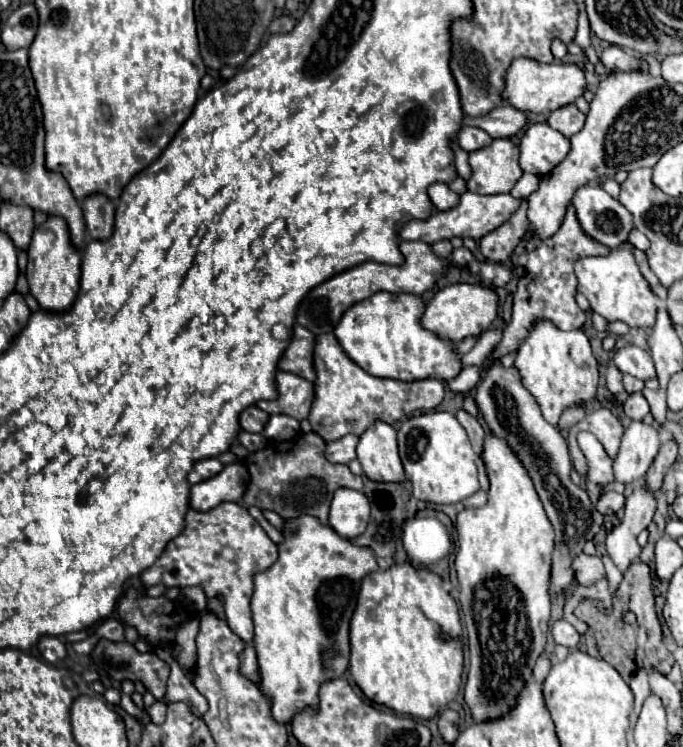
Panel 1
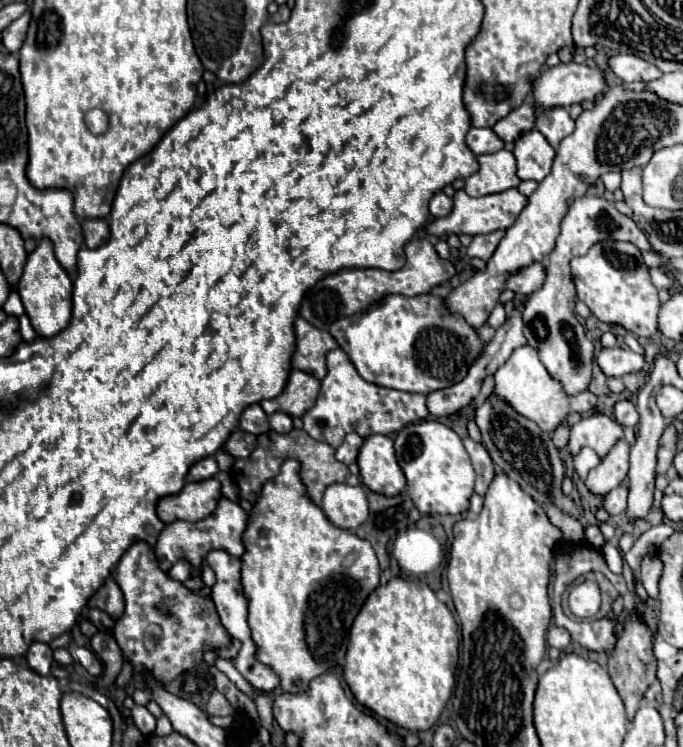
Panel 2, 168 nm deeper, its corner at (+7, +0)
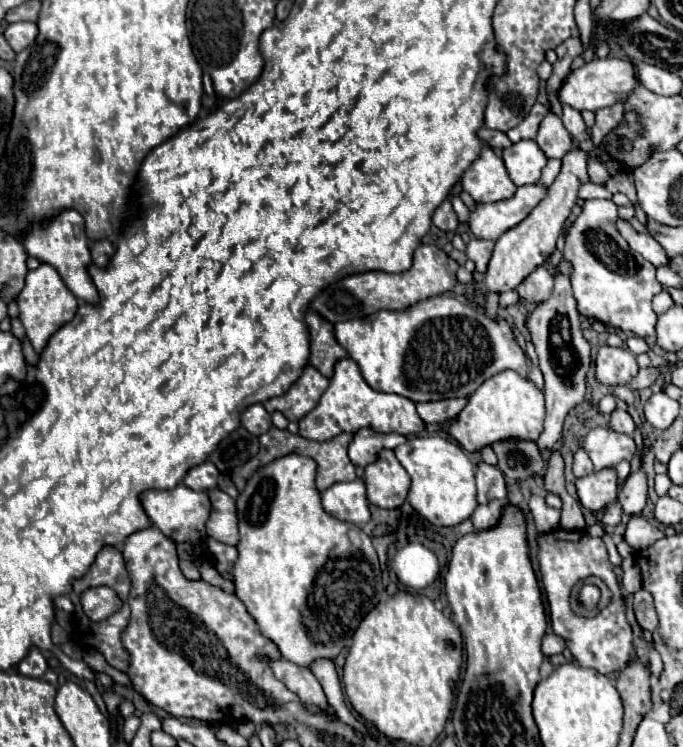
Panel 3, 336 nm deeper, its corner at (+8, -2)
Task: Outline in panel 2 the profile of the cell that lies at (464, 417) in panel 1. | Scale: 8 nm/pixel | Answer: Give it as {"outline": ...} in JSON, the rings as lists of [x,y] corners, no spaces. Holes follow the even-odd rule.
{"outline":[[[464,438],[464,446],[466,446],[466,452],[470,454],[472,466],[476,470],[476,494],[484,496],[490,482],[496,476],[496,466],[494,466],[492,458],[488,456],[488,452],[486,452],[486,448],[482,444],[474,442],[472,438]]]}

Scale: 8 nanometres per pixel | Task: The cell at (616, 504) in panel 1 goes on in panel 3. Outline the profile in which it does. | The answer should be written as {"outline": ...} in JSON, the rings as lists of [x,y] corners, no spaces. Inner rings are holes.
{"outline":[[[635,470],[627,476],[627,480],[619,488],[617,504],[621,504],[623,514],[641,514],[647,498],[647,478],[643,470]]]}

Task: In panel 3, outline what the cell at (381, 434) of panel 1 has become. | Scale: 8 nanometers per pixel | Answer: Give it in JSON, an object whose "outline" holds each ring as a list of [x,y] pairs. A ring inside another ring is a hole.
{"outline":[[[381,450],[377,460],[365,466],[367,498],[379,508],[399,508],[409,492],[409,476],[397,462],[393,450]]]}

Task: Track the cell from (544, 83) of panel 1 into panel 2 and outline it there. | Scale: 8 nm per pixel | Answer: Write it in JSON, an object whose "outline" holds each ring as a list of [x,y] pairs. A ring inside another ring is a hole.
{"outline":[[[558,64],[554,68],[546,68],[534,82],[532,94],[538,106],[564,106],[584,100],[596,100],[606,90],[604,72],[596,66],[588,64]]]}

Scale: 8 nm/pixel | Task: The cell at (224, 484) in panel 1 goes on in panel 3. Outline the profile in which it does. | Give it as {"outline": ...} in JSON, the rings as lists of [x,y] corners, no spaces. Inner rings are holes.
{"outline":[[[179,484],[173,490],[147,490],[141,494],[141,504],[151,520],[153,526],[157,526],[167,538],[175,542],[189,542],[189,544],[201,544],[205,538],[205,520],[211,512],[211,500],[207,492],[195,492],[187,488],[185,484]]]}

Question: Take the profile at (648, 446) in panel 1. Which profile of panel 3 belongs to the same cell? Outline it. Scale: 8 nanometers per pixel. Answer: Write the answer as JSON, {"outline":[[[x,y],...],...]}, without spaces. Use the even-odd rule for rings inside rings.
{"outline":[[[603,468],[593,474],[587,474],[577,480],[577,494],[581,506],[597,512],[603,510],[607,504],[613,504],[619,492],[617,484],[617,470]]]}

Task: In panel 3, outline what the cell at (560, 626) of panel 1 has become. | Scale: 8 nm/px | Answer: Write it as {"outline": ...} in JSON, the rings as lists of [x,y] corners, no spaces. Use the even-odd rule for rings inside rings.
{"outline":[[[547,634],[545,638],[543,638],[543,654],[545,656],[551,656],[551,654],[559,654],[559,652],[563,652],[565,650],[565,640],[561,638],[561,636],[557,636],[557,634]]]}

